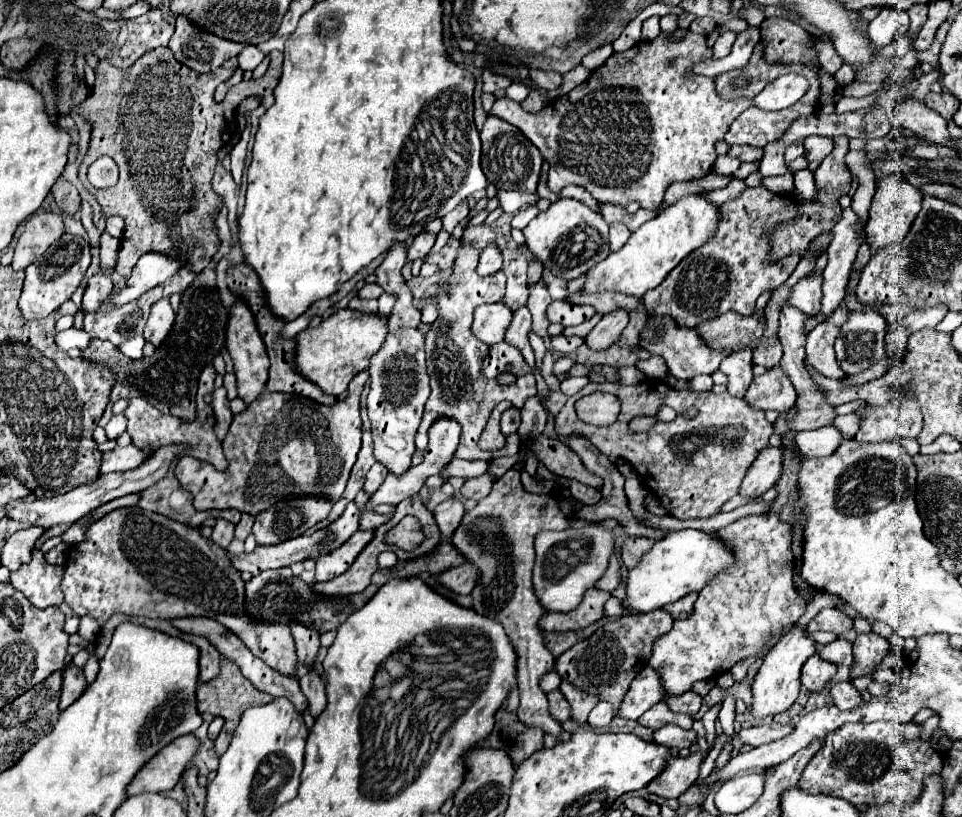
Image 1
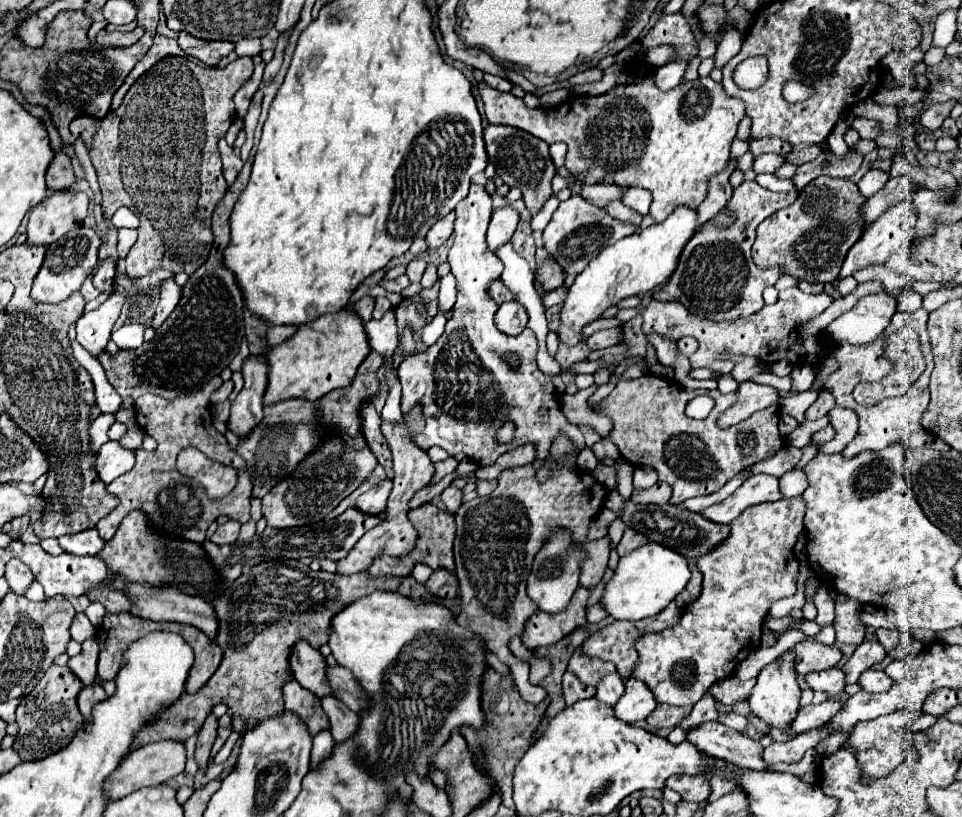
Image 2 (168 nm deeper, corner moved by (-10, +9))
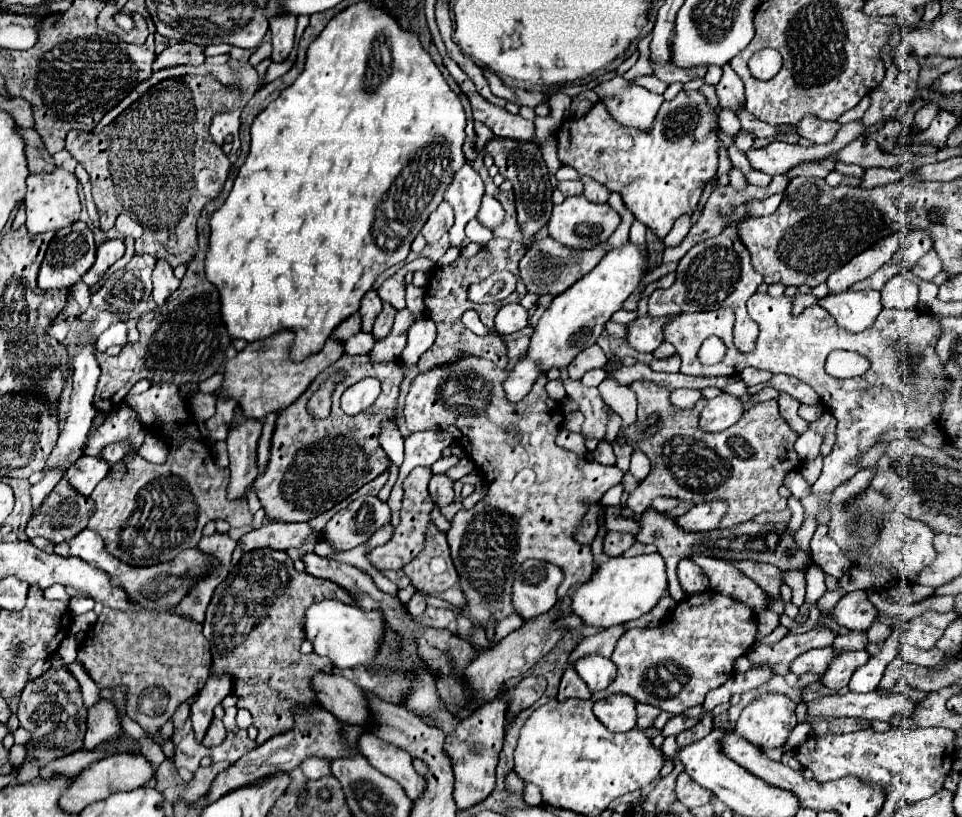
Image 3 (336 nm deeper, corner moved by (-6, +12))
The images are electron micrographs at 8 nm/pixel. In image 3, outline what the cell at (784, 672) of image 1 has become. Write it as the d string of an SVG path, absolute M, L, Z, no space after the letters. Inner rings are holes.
M765 692L743 708L735 732L759 748L777 748L795 724L795 702L785 694Z

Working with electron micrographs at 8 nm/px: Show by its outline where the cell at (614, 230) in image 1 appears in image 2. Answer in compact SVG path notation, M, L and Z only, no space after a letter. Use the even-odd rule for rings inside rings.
M611 201L611 203L605 207L605 211L607 211L611 217L619 219L619 221L631 221L631 223L635 223L637 227L639 227L639 223L643 221L643 217L641 217L639 213L627 209L621 201Z

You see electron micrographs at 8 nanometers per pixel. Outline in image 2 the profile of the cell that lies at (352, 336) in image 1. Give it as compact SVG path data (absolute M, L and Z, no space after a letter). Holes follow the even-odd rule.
M343 309L339 313L323 315L311 323L299 325L297 331L281 345L269 347L263 357L267 357L267 389L263 395L263 405L273 405L285 399L307 399L317 401L337 387L345 387L353 381L357 367L369 353L367 335L363 321L355 313Z

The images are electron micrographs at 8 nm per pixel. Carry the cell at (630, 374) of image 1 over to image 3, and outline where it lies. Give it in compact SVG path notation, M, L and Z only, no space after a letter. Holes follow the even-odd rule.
M605 438L599 440L599 446L597 446L597 450L593 452L593 456L595 456L595 460L597 460L599 464L615 464L613 446L611 446L611 442L607 442Z

